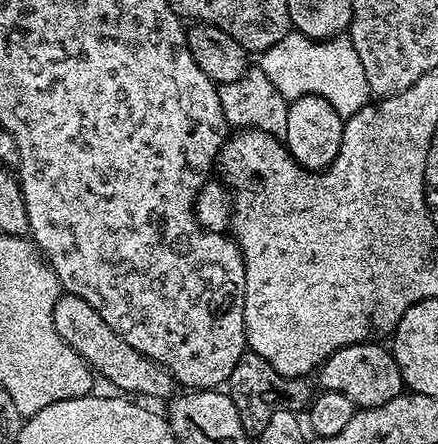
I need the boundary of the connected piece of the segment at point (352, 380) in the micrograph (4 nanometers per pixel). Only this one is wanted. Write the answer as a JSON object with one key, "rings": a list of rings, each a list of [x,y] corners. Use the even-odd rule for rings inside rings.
{"rings":[[[382,342],[350,343],[348,347],[339,347],[331,354],[323,366],[318,368],[319,387],[324,391],[341,393],[353,401],[356,408],[385,405],[385,401],[393,401],[393,397],[404,394],[405,388],[401,369],[397,365],[394,354],[382,347]]]}

